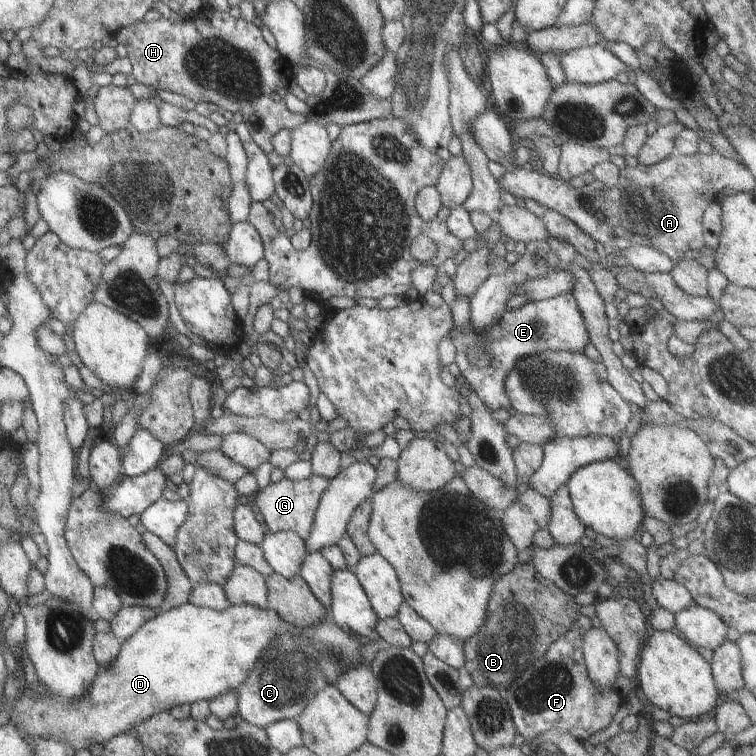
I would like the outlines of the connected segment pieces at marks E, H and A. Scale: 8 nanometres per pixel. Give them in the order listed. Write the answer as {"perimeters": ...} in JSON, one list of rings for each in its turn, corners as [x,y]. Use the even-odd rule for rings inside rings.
{"perimeters":[[[[567,291],[546,299],[525,301],[522,305],[503,310],[488,334],[486,342],[489,348],[488,363],[485,366],[476,367],[467,362],[463,350],[457,352],[453,361],[458,366],[460,376],[469,384],[470,390],[479,397],[479,400],[482,400],[487,408],[499,410],[510,406],[504,393],[504,380],[514,363],[521,357],[544,350],[582,353],[583,348],[589,343],[581,313],[571,296],[571,291]]],[[[205,5],[198,8],[194,15],[180,21],[170,21],[151,8],[138,21],[116,30],[112,37],[125,46],[126,57],[131,64],[130,73],[136,83],[157,91],[181,94],[195,104],[213,102],[220,111],[239,112],[251,140],[265,154],[272,150],[272,136],[276,132],[295,128],[306,119],[303,115],[289,112],[283,102],[285,93],[293,90],[290,62],[263,41],[256,21],[246,22],[234,11],[219,12],[211,5]]],[[[695,151],[690,155],[666,156],[652,165],[638,162],[635,166],[625,165],[620,169],[617,182],[611,188],[605,187],[601,181],[593,179],[590,184],[572,188],[568,182],[557,176],[542,175],[528,167],[513,168],[496,180],[498,190],[504,190],[521,202],[529,199],[537,204],[558,212],[561,216],[572,220],[587,236],[590,236],[603,250],[624,249],[633,245],[645,245],[676,262],[685,255],[700,254],[704,246],[701,232],[701,215],[717,192],[723,188],[732,188],[737,193],[754,190],[752,174],[739,162],[720,155],[717,151],[700,153]]]]}

